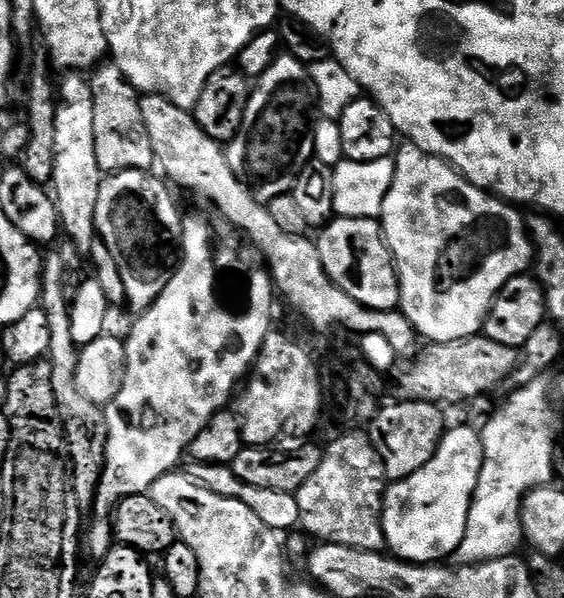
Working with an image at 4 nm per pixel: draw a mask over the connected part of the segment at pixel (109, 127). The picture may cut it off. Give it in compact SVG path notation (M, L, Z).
M103 62L93 69L89 77L92 86L94 120L92 134L96 134L96 162L103 174L124 170L150 172L155 167L152 142L144 126L144 114L140 114L142 96L124 78L120 66Z

